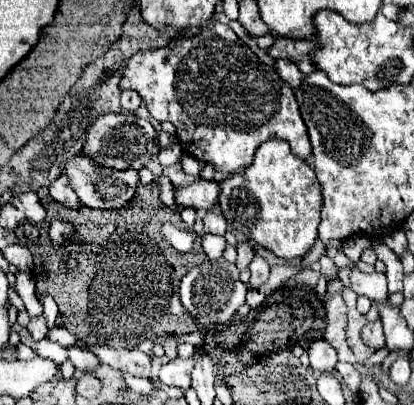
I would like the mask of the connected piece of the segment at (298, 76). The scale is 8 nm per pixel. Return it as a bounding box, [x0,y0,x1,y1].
[273,60,303,88]

